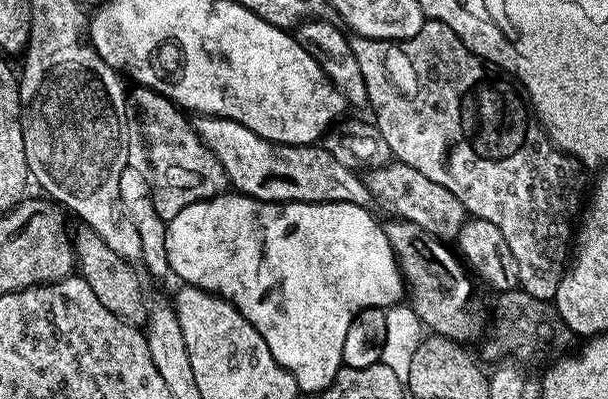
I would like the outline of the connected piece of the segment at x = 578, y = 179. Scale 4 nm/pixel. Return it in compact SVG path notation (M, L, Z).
M427 20L420 28L420 32L416 32L416 36L405 38L403 42L354 36L350 38L350 47L352 52L356 52L356 64L360 64L360 72L364 76L369 109L374 109L372 121L380 128L380 136L384 136L391 155L397 161L408 164L408 168L416 168L416 172L428 176L428 180L442 185L443 188L448 188L448 192L452 192L452 196L456 196L456 200L460 200L460 204L464 204L467 215L483 218L490 221L491 224L496 224L496 228L500 228L500 232L504 232L504 240L508 240L508 248L512 248L512 256L516 256L518 261L518 281L521 290L528 292L528 296L536 296L536 300L550 302L554 299L556 288L560 288L560 280L568 269L568 259L572 254L572 239L576 234L575 222L584 206L584 191L587 189L588 182L582 179L582 173L584 173L582 163L577 158L563 154L550 141L541 122L532 113L532 107L524 97L519 83L511 78L505 70L499 70L497 66L491 66L483 62L480 56L473 54L460 40L460 36L456 36L456 32L443 22Z

